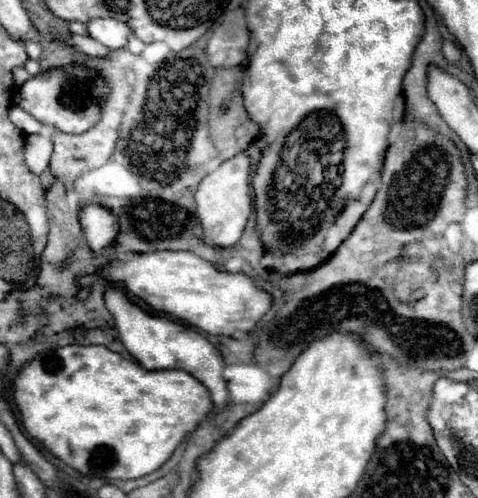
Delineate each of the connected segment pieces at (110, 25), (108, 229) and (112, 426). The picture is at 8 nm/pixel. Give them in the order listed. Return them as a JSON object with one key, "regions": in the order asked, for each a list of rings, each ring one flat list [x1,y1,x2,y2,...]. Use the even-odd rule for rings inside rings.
{"regions":[[[98,18,88,22,88,32,94,40,116,50,128,44,128,36,132,34,132,28,126,22,120,22,114,18]],[[86,204,80,210,78,220,80,220,80,226,84,230,90,250,100,252,112,242,116,242,120,224,118,224,118,216,110,208,102,204]],[[62,346,62,348,54,348,54,350,46,350,42,354,38,354,32,362,28,362,22,372,16,376,14,380,14,400,20,408,22,414,22,424,28,432,30,438,40,440,54,456,58,456,60,460,64,460,68,466,72,466,74,470,78,470,84,476,98,476,104,480,128,480,128,478,140,478,146,476,154,470,158,470,176,450,176,446,184,440,186,434,194,432,198,428,198,424,202,420,206,420,206,416,212,414,214,404,212,398,208,394,208,402,206,402,206,386,202,382,198,382,196,378,192,378,192,374,184,372,184,370,144,370,136,360,126,360,120,354,104,348,104,346]]]}

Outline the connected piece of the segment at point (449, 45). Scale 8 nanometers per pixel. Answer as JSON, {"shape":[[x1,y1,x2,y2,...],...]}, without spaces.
{"shape":[[444,40,444,44,442,44,442,52,444,52,444,56,446,56,446,60,448,62,458,62,460,60,460,56,462,56,462,52,460,52,460,48,454,44,454,42,450,42,450,40]]}

